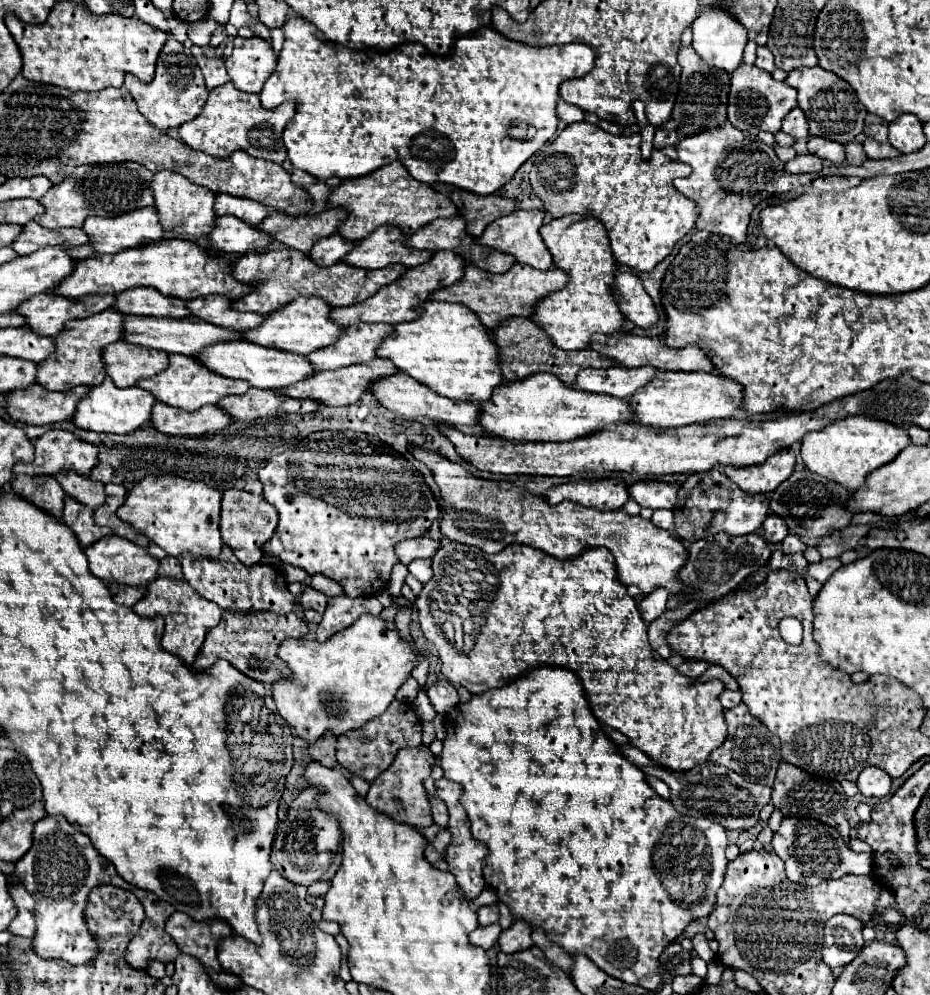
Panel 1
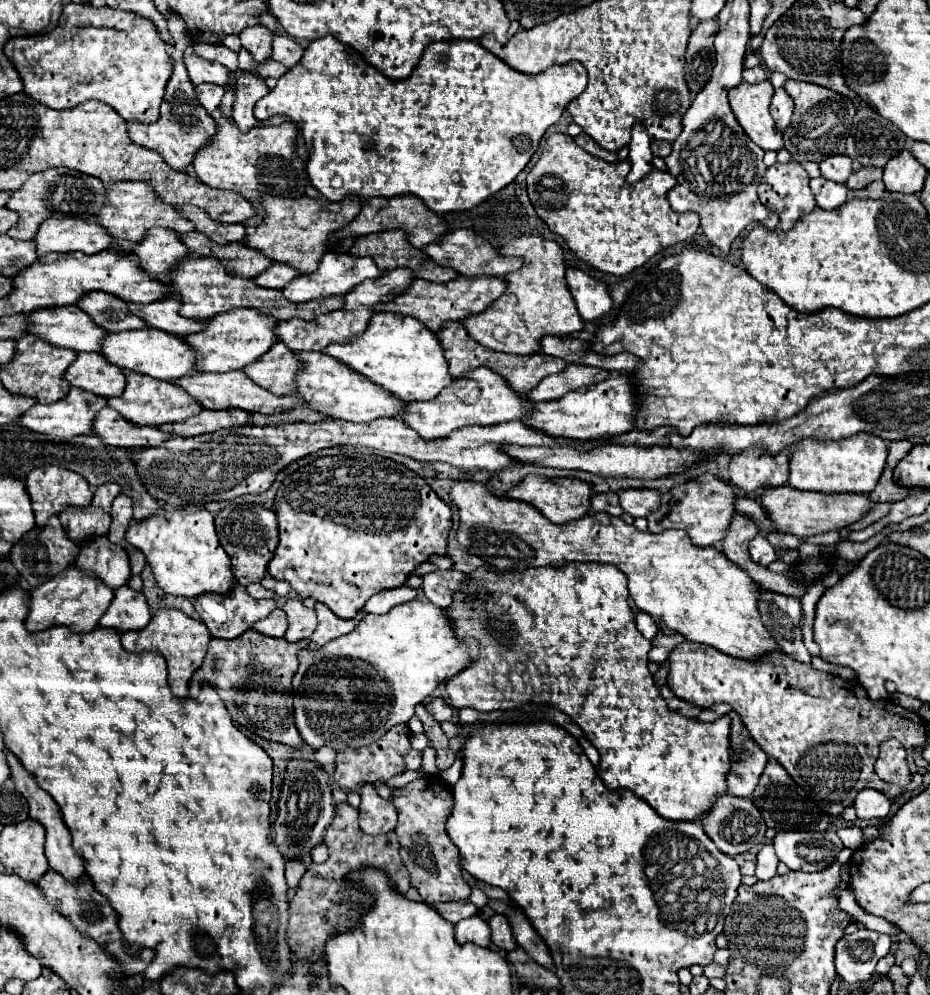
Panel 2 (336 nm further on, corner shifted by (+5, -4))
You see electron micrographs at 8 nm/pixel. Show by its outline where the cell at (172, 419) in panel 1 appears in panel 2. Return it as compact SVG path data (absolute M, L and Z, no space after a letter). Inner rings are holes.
M110 407L98 411L92 423L92 431L106 445L124 449L158 447L170 439L170 435L162 433L158 427L138 427L134 423L128 423L118 415L118 411L110 411Z

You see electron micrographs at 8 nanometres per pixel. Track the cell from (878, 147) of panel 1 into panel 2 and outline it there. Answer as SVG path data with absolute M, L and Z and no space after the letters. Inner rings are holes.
M862 167L860 171L850 175L850 179L846 181L846 187L852 189L852 191L858 191L858 189L864 189L866 185L870 185L874 179L882 179L882 169Z

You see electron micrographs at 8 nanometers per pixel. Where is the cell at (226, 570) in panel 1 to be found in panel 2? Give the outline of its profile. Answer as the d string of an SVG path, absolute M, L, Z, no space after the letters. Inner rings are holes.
M236 585L230 595L202 595L202 597L196 597L194 607L196 607L200 619L204 621L204 625L210 629L212 637L218 637L218 639L234 639L234 637L242 635L244 631L252 629L252 625L256 621L268 617L276 609L272 599L260 599L260 601L252 599L242 585Z

